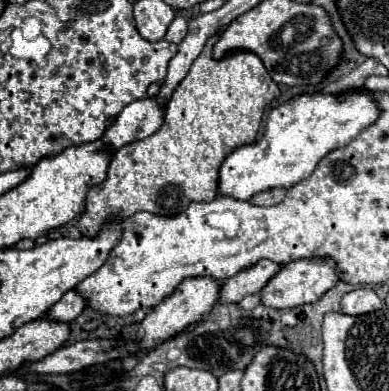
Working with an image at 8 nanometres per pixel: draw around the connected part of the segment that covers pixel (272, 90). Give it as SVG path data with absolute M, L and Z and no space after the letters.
M217 35L205 43L201 55L193 61L189 73L173 91L171 101L165 107L161 129L151 137L135 141L129 147L125 145L113 153L107 169L107 179L91 187L87 193L85 213L77 223L83 235L95 237L111 215L129 217L137 211L149 211L155 215L171 217L181 213L193 201L213 201L217 195L217 173L223 159L233 149L255 141L265 109L281 97L279 85L273 83L261 59L257 59L257 55L251 51L233 51L233 55L225 55L225 59L213 59L213 43L217 43Z

